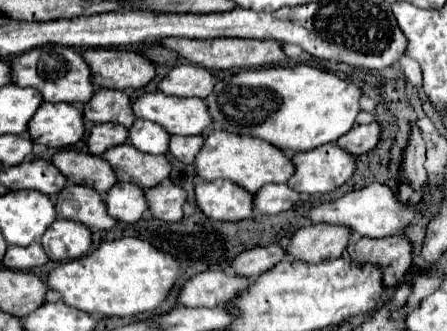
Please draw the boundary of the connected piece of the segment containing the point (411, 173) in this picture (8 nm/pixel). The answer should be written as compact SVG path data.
M412 125L410 143L404 151L402 173L404 173L404 179L408 179L408 183L414 191L420 191L428 181L428 175L426 175L426 169L424 169L424 159L426 159L426 145L424 145L422 133L416 125Z

